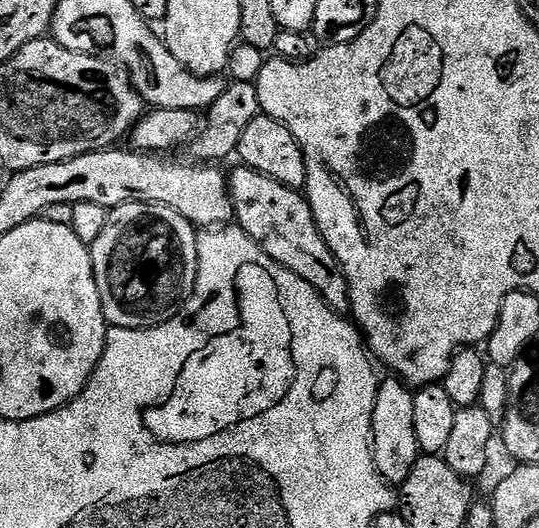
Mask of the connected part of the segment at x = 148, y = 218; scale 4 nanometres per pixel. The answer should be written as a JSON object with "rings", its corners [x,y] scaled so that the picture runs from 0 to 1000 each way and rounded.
{"rings":[[[243,383],[206,394],[200,428],[165,473],[199,616],[288,621],[317,606],[360,553],[367,439],[312,390]]]}

